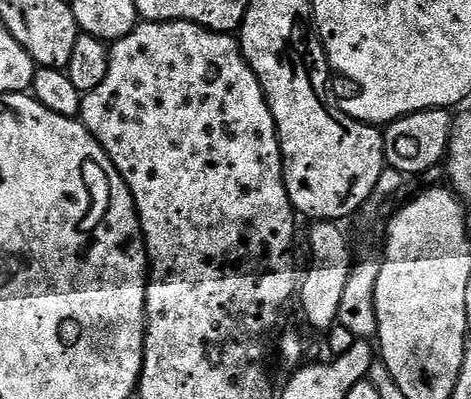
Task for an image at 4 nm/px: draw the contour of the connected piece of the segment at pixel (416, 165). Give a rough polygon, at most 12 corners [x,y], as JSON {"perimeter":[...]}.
{"perimeter":[[451,111],[385,127],[386,166],[360,211],[370,226],[402,190],[402,174],[443,165]]}

